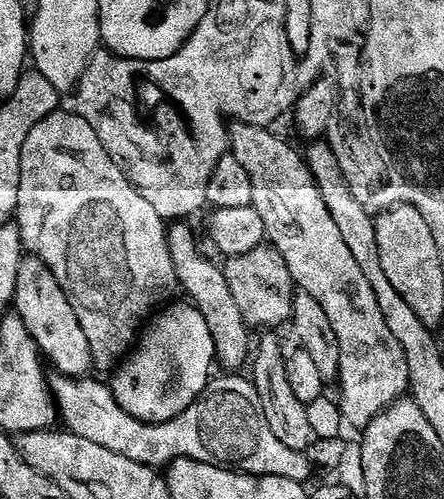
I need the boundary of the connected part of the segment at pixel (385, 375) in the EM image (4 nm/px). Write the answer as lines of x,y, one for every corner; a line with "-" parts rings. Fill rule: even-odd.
237,123
233,128
236,129
232,132
230,155
236,159
238,166
247,176
247,183
251,188
250,204
260,215
267,243
276,249
276,253
288,267
291,283
303,295
309,296
318,304
324,315
327,331
334,341
336,368
340,371
341,397
339,396
338,405
341,417
347,423
349,420
352,424
360,424
359,426
367,425
377,412
401,399
406,388
406,376
402,371
401,361
386,335
384,320
375,303
366,299
366,292
362,287
356,263
352,255
348,253
348,248
344,245
344,240
341,239
332,216
326,210
324,200
315,188
315,181
302,167
301,159
299,162
292,153
291,146
283,144
274,133
267,132
269,129
264,126

